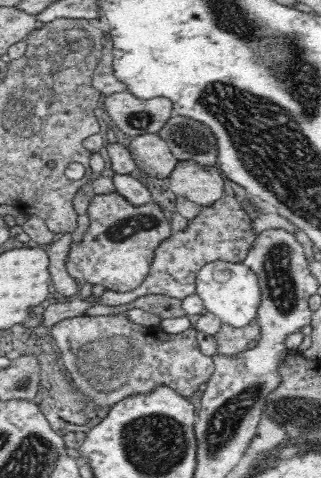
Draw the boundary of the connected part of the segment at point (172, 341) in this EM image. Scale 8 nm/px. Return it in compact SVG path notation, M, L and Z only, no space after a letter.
M127 311L114 315L84 314L66 318L51 327L51 334L56 342L59 357L72 377L73 385L86 394L92 410L110 409L115 403L128 397L150 394L160 386L168 386L183 398L191 398L202 383L207 383L215 368L211 356L199 348L197 330L194 327L182 333L171 334L164 331L160 325L146 327L130 321Z

